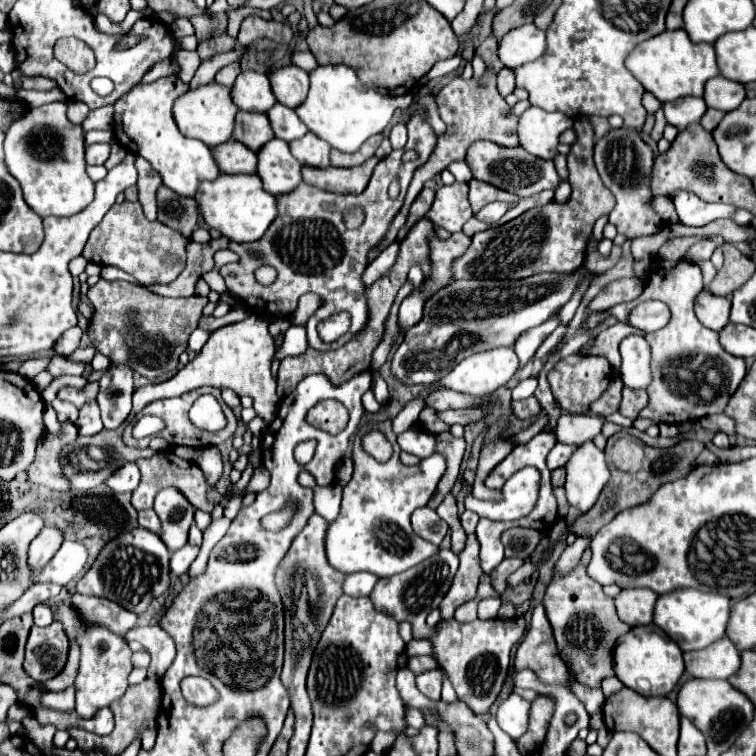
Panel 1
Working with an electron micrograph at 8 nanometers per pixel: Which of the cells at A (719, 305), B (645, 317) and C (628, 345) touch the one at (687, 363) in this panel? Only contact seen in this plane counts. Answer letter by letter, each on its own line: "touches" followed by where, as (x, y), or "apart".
A: touches (699, 319)
B: touches (669, 310)
C: touches (650, 361)

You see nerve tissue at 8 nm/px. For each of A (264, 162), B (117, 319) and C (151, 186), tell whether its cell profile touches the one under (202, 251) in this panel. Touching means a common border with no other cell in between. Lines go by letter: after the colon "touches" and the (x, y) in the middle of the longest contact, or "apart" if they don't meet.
A: touches (291, 191)
B: touches (168, 296)
C: apart

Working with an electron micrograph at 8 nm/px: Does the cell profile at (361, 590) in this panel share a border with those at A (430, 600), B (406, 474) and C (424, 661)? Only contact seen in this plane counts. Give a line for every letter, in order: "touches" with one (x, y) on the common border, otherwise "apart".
A: touches (374, 587)
B: touches (364, 571)
C: apart

